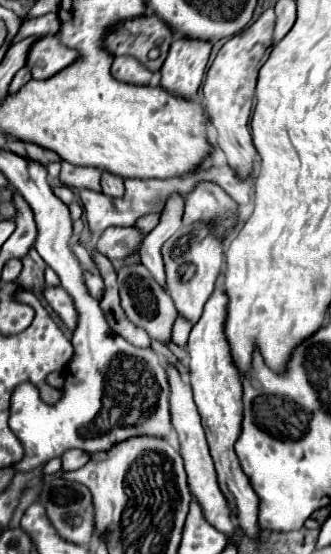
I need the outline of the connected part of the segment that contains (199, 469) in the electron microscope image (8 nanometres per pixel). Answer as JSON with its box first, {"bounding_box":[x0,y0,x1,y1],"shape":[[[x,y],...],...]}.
{"bounding_box":[167,367,235,533],"shape":[[[167,367],[167,373],[169,373],[169,385],[171,385],[171,421],[173,421],[173,427],[179,435],[179,445],[181,445],[181,455],[185,459],[185,471],[187,471],[187,483],[189,483],[189,489],[195,497],[195,501],[201,505],[203,509],[203,517],[207,519],[207,523],[211,523],[215,529],[219,529],[221,533],[233,533],[235,531],[235,524],[231,521],[231,513],[229,513],[229,507],[227,507],[227,501],[217,485],[217,475],[215,475],[215,467],[213,467],[213,461],[211,461],[211,455],[209,455],[209,447],[207,447],[207,441],[205,441],[205,433],[201,429],[201,419],[199,419],[199,413],[197,413],[197,407],[193,405],[193,393],[191,393],[191,387],[183,381],[183,377],[179,375],[177,369],[173,367]]]}

